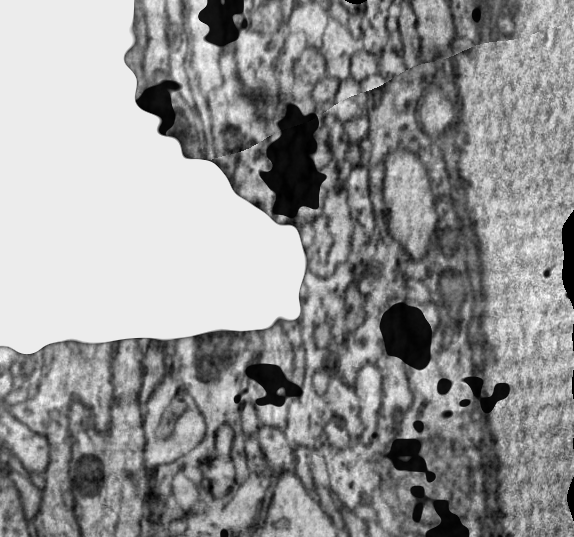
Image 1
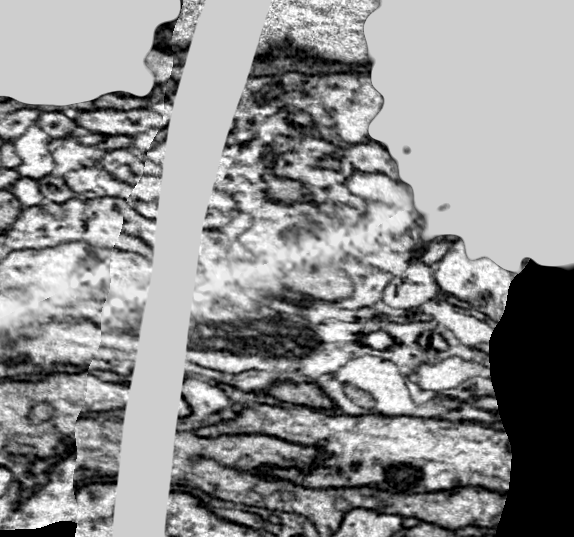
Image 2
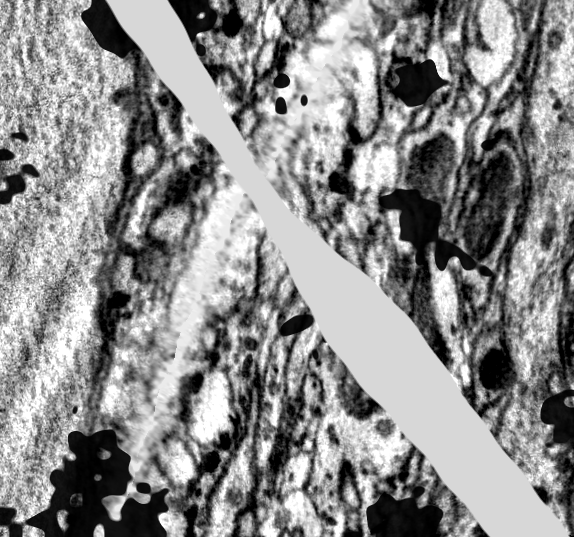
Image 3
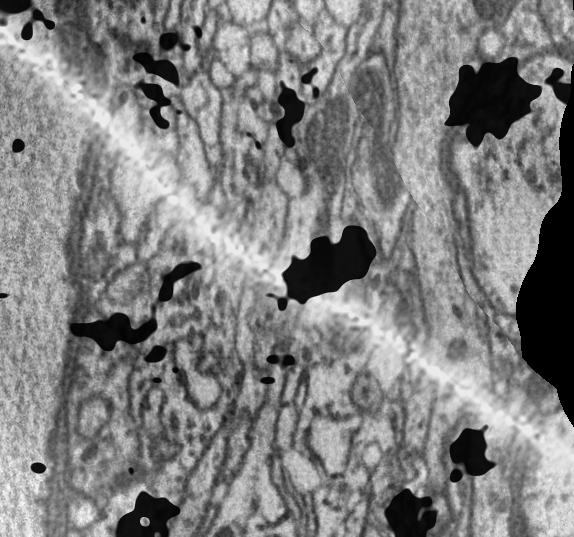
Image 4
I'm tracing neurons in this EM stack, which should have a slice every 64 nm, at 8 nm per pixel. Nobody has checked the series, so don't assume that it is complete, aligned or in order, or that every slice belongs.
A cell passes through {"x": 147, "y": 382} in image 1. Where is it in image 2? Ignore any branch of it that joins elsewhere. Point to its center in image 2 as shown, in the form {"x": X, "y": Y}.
{"x": 295, "y": 394}

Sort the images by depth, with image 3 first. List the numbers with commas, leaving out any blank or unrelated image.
3, 4, 1, 2

